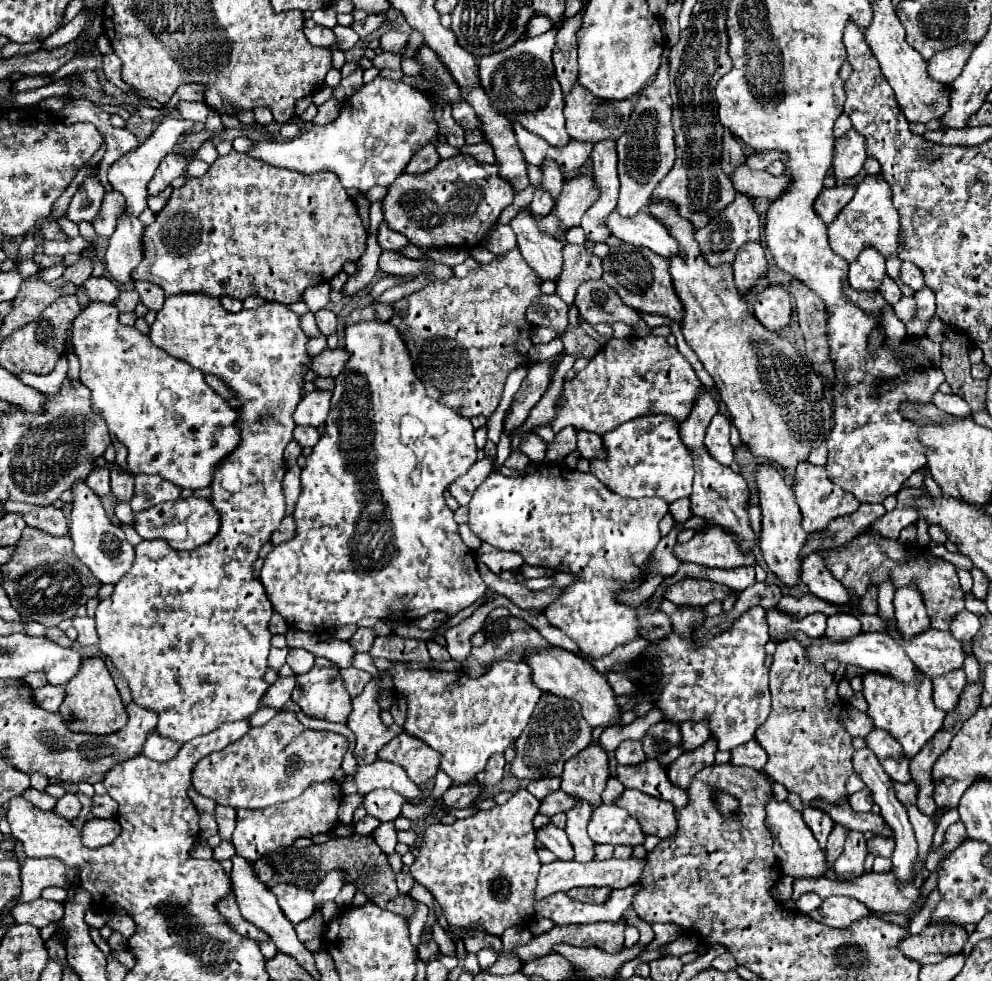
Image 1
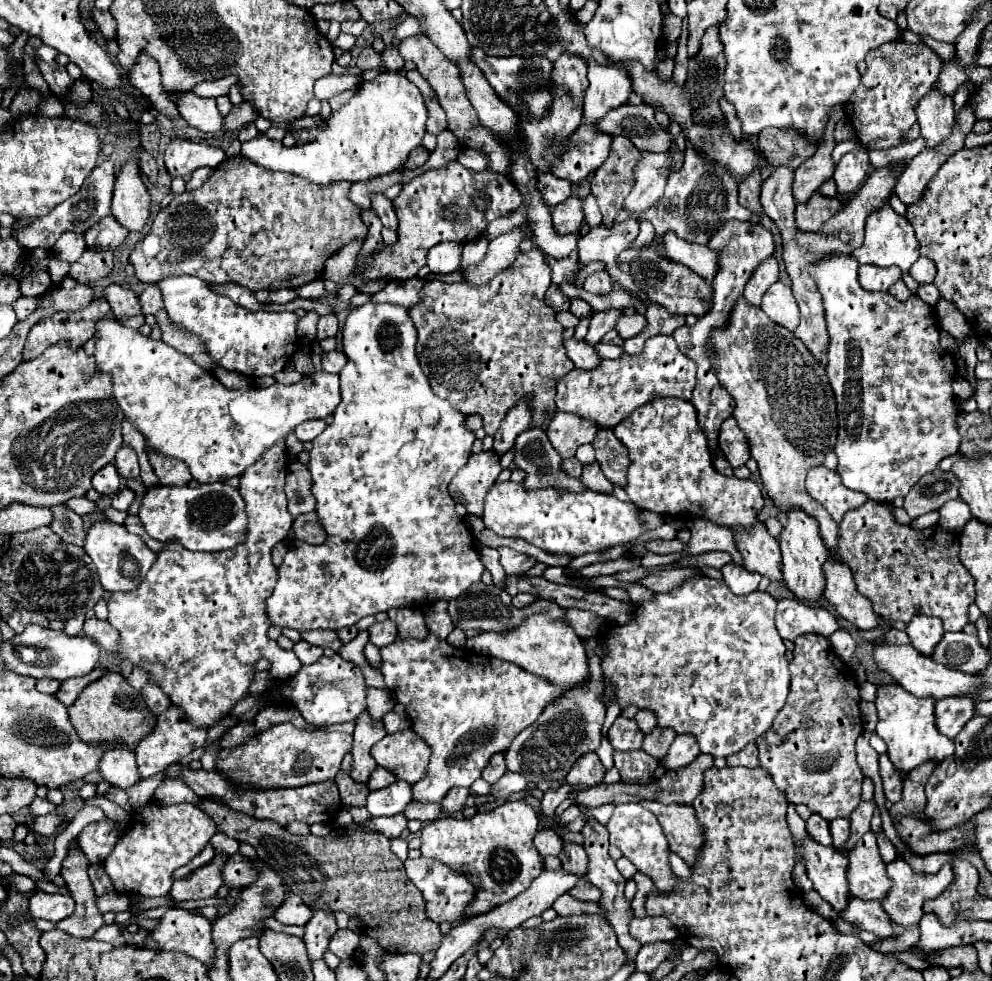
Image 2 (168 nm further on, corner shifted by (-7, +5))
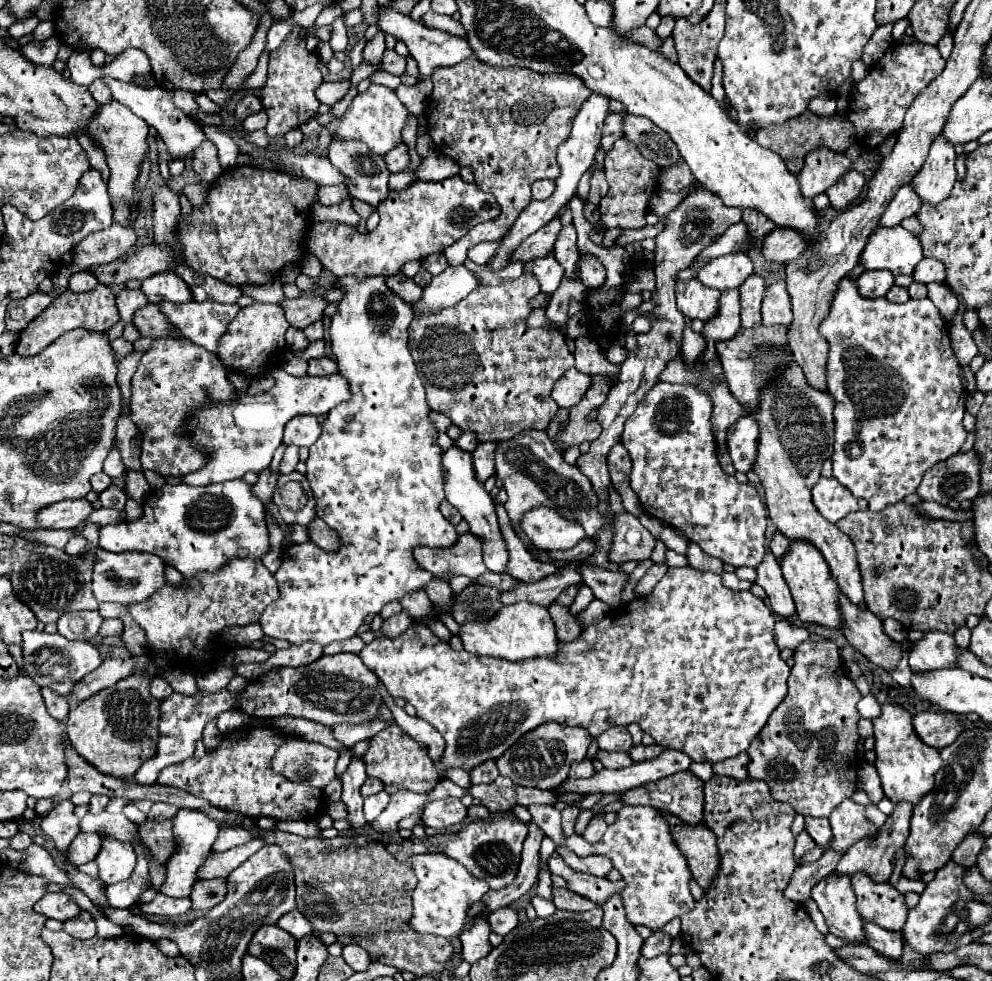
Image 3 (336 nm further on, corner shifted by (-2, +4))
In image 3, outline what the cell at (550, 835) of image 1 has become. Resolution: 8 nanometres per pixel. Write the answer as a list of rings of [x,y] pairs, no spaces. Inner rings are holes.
[[[559,853],[551,855],[549,869],[551,869],[551,873],[561,875],[567,881],[571,891],[587,897],[599,906],[603,905],[611,895],[623,891],[626,886],[623,879],[612,882],[606,877],[596,877],[587,873],[581,873],[581,871],[575,871],[575,869],[571,869],[563,861],[563,857]]]

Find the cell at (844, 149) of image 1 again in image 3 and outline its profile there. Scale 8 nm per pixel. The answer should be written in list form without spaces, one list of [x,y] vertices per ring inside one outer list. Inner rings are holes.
[[[849,169],[849,171],[847,171],[835,185],[831,185],[825,193],[827,193],[829,201],[831,201],[831,207],[835,207],[835,209],[841,211],[841,209],[849,207],[849,203],[853,203],[853,201],[859,197],[863,185],[865,185],[863,173],[859,173],[857,169]]]

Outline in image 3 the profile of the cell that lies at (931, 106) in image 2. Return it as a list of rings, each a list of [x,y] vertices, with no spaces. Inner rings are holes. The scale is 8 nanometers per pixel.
[[[943,133],[935,135],[925,165],[913,179],[913,187],[925,203],[937,205],[949,195],[951,185],[957,179],[955,157],[957,157],[955,149],[945,139],[945,135]]]

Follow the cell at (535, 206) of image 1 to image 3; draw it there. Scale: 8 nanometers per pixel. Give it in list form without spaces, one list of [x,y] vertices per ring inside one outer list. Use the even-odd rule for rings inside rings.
[[[535,181],[531,189],[533,189],[533,199],[547,199],[555,191],[555,183],[553,181]]]

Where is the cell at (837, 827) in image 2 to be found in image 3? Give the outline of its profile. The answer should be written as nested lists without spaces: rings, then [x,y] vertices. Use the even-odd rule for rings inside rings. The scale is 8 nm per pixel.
[[[807,819],[805,827],[807,827],[809,835],[815,839],[815,843],[819,843],[819,847],[827,847],[829,845],[829,841],[833,837],[829,819]]]

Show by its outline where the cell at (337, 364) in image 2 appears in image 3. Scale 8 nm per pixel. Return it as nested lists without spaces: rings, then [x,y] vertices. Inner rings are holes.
[[[319,357],[319,359],[309,359],[309,375],[335,375],[337,373],[337,363],[331,357]]]

